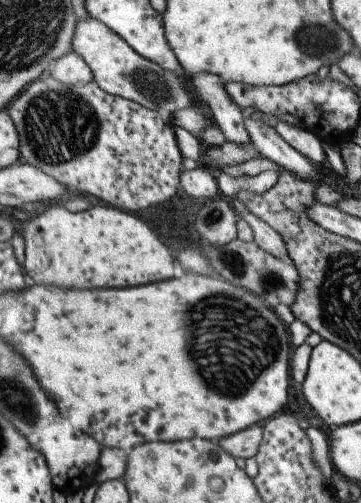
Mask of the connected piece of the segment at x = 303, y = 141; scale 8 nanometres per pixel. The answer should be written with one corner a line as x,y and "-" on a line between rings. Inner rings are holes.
278,121
273,126
275,131
287,142
296,152
299,152
304,158
312,160
314,164
323,164
325,154
321,149
318,138
299,126
287,123
286,121

